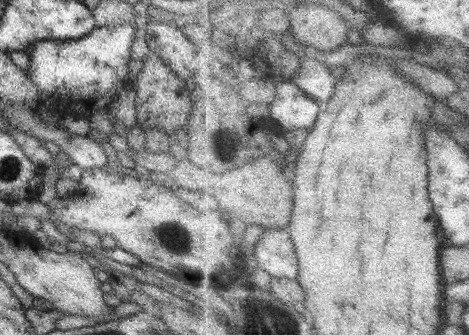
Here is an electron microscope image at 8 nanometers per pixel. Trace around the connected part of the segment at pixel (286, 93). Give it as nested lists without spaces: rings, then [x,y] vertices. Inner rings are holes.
[[[284,80],[278,87],[273,117],[280,124],[280,128],[285,132],[298,128],[312,129],[325,105],[312,98],[293,80]]]

